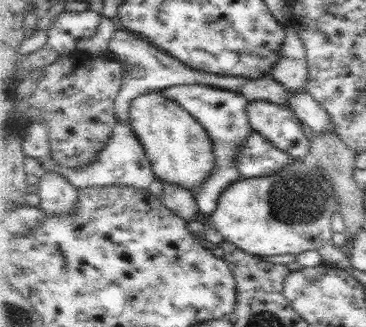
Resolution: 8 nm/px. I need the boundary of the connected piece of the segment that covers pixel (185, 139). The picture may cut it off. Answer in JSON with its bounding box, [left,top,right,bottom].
[131,91,218,194]

